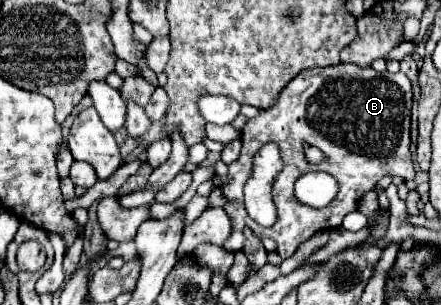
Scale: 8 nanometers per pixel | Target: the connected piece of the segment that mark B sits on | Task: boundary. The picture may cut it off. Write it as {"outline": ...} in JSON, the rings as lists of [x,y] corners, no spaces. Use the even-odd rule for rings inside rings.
{"outline":[[[346,63],[300,71],[282,89],[278,101],[272,107],[260,109],[256,117],[246,121],[240,157],[228,165],[228,183],[224,185],[218,175],[212,179],[208,207],[222,207],[232,221],[232,231],[224,247],[228,251],[240,251],[244,247],[244,227],[248,225],[256,239],[274,239],[278,245],[278,255],[286,259],[294,255],[298,245],[310,239],[314,233],[340,227],[344,215],[356,209],[354,203],[358,195],[374,189],[382,177],[392,175],[414,179],[414,165],[410,157],[410,107],[412,87],[404,73],[378,73],[370,67]],[[270,141],[278,143],[284,169],[276,177],[272,189],[278,221],[266,229],[246,213],[242,187],[250,175],[254,153]],[[304,143],[316,145],[324,153],[324,161],[306,161]],[[308,171],[326,171],[338,181],[338,195],[322,209],[312,209],[294,197],[296,179]]]}

